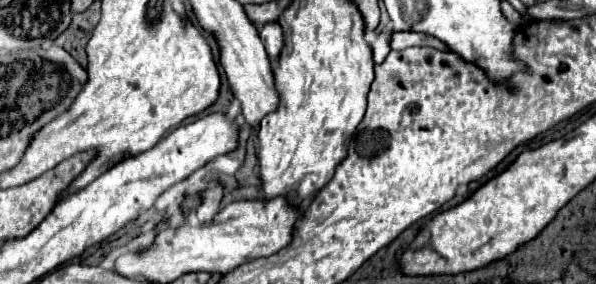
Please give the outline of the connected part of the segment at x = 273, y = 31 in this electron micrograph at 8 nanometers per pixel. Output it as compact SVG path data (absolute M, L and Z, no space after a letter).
M269 22L259 30L259 38L263 40L263 46L269 54L271 60L277 60L277 56L281 54L283 48L283 34L281 34L281 26L277 22Z

